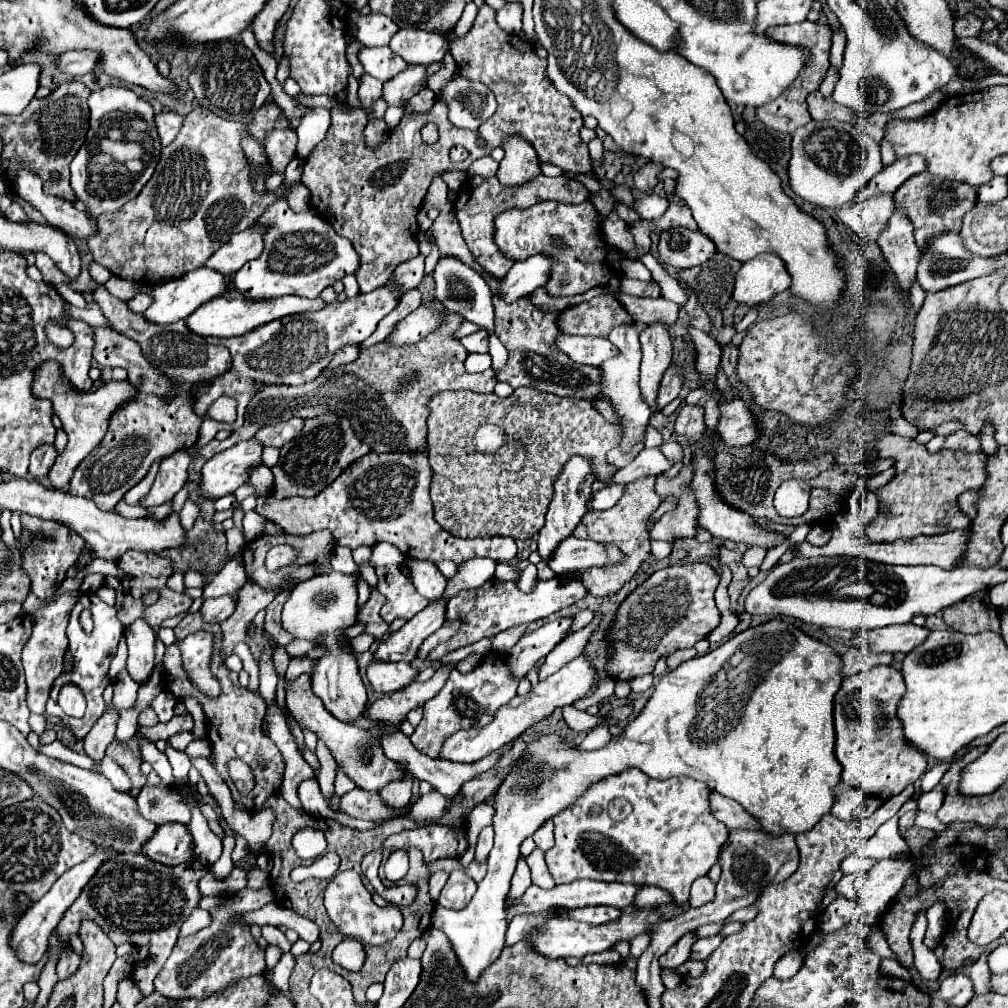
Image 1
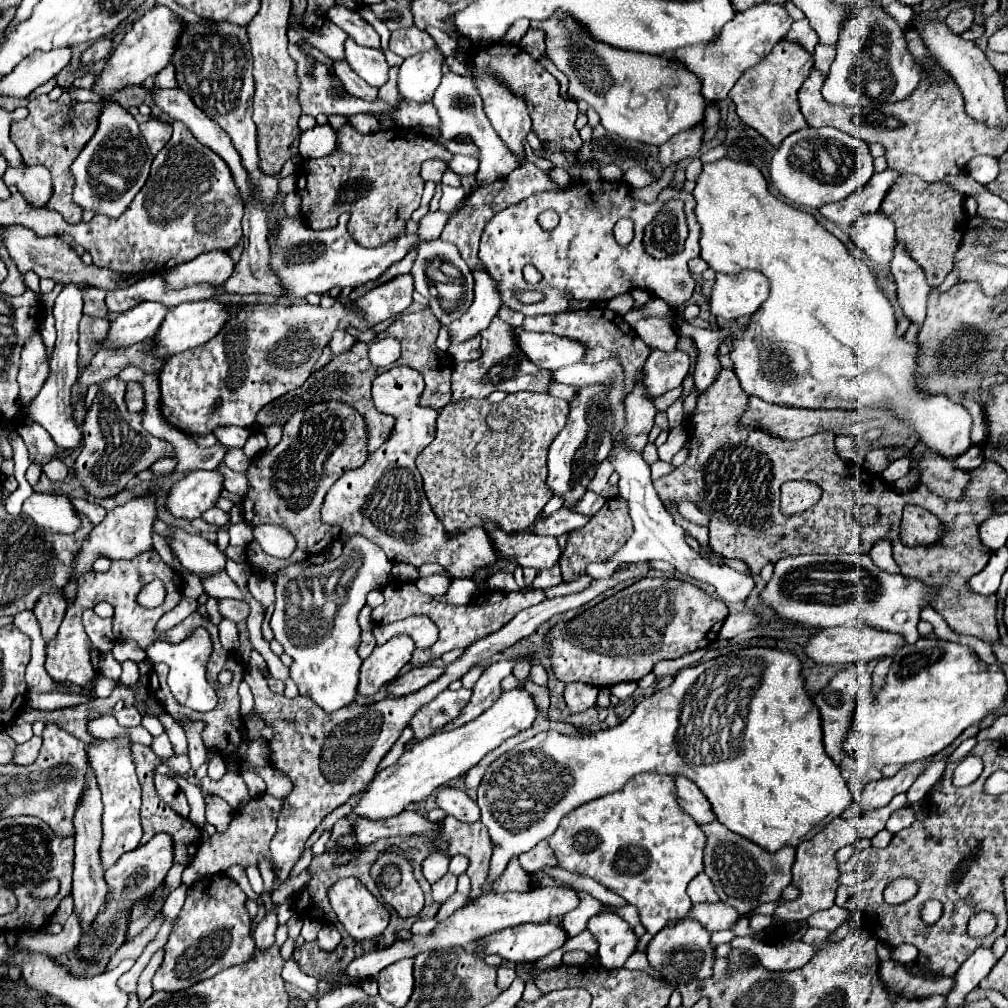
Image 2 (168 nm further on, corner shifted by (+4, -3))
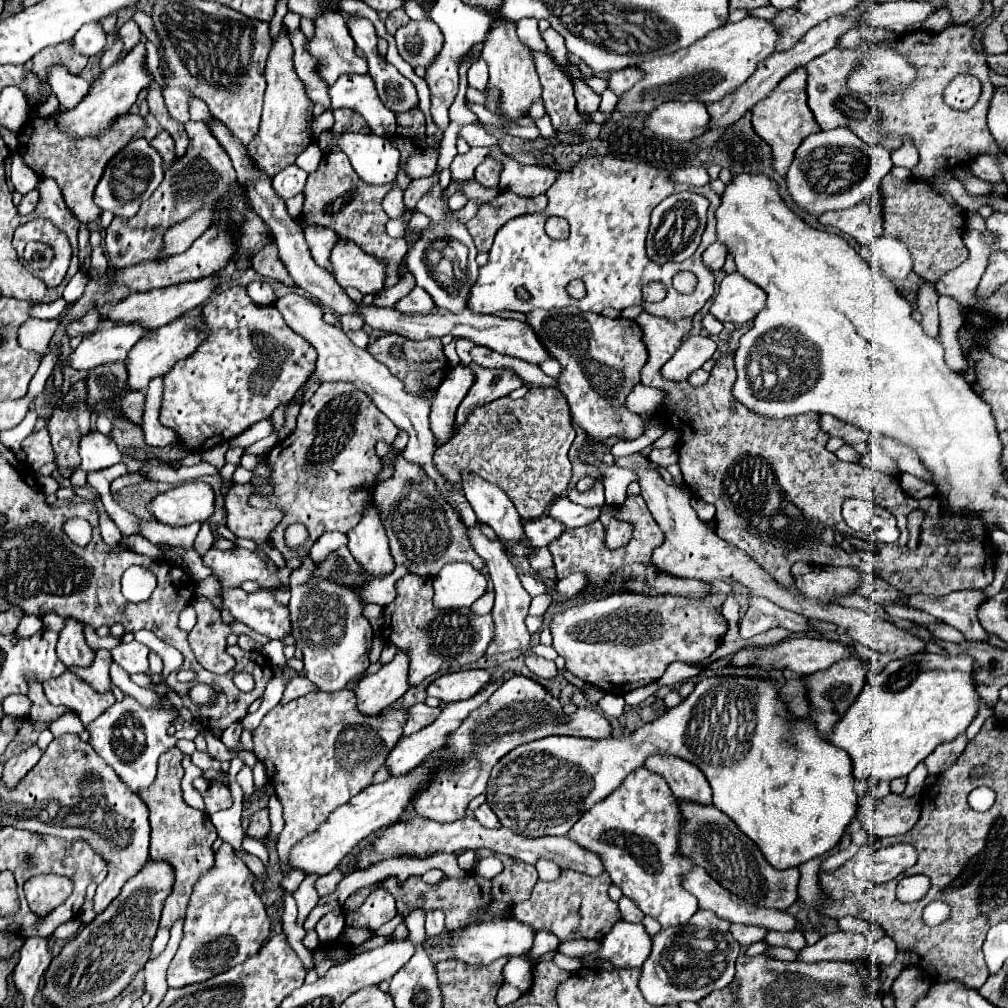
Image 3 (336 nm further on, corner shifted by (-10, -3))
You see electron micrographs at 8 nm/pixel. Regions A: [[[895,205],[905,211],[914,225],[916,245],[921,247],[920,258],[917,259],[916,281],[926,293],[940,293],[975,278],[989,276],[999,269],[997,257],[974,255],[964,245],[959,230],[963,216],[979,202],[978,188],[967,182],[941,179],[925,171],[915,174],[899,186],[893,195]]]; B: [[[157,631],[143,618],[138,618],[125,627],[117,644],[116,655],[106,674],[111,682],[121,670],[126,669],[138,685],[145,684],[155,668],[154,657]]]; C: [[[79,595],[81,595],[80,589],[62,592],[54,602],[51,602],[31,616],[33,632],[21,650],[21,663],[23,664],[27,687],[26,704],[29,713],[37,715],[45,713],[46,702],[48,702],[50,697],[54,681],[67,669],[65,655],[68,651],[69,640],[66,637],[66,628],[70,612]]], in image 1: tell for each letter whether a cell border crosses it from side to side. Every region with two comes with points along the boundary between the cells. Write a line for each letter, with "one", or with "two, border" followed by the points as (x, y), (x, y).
A: two, border (958, 232), (950, 230), (941, 231), (921, 247)
B: two, border (124, 633), (127, 645), (125, 668)
C: one

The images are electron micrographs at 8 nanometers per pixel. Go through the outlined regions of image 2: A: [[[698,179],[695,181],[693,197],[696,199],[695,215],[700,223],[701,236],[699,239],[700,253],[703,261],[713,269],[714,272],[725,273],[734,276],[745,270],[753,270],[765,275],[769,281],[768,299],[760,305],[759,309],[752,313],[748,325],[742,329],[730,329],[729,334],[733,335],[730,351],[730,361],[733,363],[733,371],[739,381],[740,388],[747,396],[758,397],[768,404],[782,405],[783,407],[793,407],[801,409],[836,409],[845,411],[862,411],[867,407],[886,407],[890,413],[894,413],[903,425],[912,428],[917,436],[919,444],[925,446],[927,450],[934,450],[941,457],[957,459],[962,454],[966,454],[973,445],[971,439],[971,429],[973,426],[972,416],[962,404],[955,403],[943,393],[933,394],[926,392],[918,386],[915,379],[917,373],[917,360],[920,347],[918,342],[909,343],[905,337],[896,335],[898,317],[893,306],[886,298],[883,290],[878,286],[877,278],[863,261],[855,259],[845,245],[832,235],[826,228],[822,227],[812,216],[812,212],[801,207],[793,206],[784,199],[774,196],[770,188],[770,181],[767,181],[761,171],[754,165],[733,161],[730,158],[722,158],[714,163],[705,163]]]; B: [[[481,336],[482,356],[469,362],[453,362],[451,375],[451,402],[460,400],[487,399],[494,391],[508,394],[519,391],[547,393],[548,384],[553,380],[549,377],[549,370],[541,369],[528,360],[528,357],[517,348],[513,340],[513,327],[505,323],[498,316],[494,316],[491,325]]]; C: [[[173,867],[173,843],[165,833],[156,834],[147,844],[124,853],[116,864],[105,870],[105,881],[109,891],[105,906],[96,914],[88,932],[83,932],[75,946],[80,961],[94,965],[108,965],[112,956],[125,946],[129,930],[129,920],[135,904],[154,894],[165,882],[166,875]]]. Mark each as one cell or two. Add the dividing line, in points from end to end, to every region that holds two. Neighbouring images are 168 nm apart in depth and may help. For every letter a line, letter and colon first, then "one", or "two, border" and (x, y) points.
A: one
B: one
C: one

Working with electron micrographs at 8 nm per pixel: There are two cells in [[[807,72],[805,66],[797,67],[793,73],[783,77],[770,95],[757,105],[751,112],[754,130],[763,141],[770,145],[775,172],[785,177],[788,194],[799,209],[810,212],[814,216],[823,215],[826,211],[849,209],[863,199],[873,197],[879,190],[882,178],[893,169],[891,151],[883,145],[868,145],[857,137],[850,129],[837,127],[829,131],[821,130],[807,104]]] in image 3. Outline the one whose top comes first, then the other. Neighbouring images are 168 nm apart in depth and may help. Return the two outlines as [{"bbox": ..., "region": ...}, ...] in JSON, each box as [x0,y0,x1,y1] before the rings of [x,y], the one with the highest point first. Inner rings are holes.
[{"bbox":[750,66,821,177],"region":[[[805,66],[797,67],[793,73],[783,77],[778,86],[770,92],[770,95],[759,101],[750,111],[754,130],[763,141],[770,145],[775,172],[778,172],[782,177],[785,177],[792,164],[795,151],[802,141],[821,131],[820,125],[815,121],[811,109],[808,107],[806,86],[806,68]]]},{"bbox":[785,127,893,216],"region":[[[837,127],[806,137],[796,149],[792,164],[785,175],[788,194],[799,209],[810,212],[814,216],[823,215],[826,211],[849,209],[863,199],[873,197],[879,190],[882,178],[893,169],[891,151],[883,145],[868,145],[862,138],[857,137],[850,129]]]}]

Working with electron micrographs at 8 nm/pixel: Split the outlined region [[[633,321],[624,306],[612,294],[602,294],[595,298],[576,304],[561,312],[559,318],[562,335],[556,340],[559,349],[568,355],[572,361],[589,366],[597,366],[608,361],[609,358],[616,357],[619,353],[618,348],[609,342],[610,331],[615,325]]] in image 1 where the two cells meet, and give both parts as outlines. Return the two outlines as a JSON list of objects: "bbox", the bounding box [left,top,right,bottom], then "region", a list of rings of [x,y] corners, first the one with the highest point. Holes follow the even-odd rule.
[{"bbox":[559,294,633,338],"region":[[[602,294],[561,312],[559,325],[567,335],[608,338],[615,325],[633,321],[612,294]]]},{"bbox":[556,333,618,366],"region":[[[562,333],[556,345],[568,355],[572,361],[589,366],[597,366],[616,357],[618,348],[609,342],[608,338],[597,338],[589,336],[567,335]]]}]

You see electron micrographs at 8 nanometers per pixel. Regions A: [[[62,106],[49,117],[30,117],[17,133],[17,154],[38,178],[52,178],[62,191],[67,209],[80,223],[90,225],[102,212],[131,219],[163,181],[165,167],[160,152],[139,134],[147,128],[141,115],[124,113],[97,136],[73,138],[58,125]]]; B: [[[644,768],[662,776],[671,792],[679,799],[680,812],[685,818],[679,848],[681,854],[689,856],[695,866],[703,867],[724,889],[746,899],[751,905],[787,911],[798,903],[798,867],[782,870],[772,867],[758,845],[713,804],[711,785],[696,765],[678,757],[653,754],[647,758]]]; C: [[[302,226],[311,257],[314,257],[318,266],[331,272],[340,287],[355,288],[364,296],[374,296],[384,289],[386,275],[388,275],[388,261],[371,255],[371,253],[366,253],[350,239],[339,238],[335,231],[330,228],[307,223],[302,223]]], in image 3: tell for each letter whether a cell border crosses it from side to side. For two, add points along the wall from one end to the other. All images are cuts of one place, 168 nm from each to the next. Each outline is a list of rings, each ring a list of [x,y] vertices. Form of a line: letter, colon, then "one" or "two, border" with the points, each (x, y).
A: two, border (139, 135), (130, 140), (103, 168), (101, 177), (92, 193), (93, 202), (103, 211)
B: two, border (679, 800), (693, 801), (704, 805), (712, 804)
C: two, border (339, 238), (332, 246), (328, 255), (328, 264), (331, 271)

